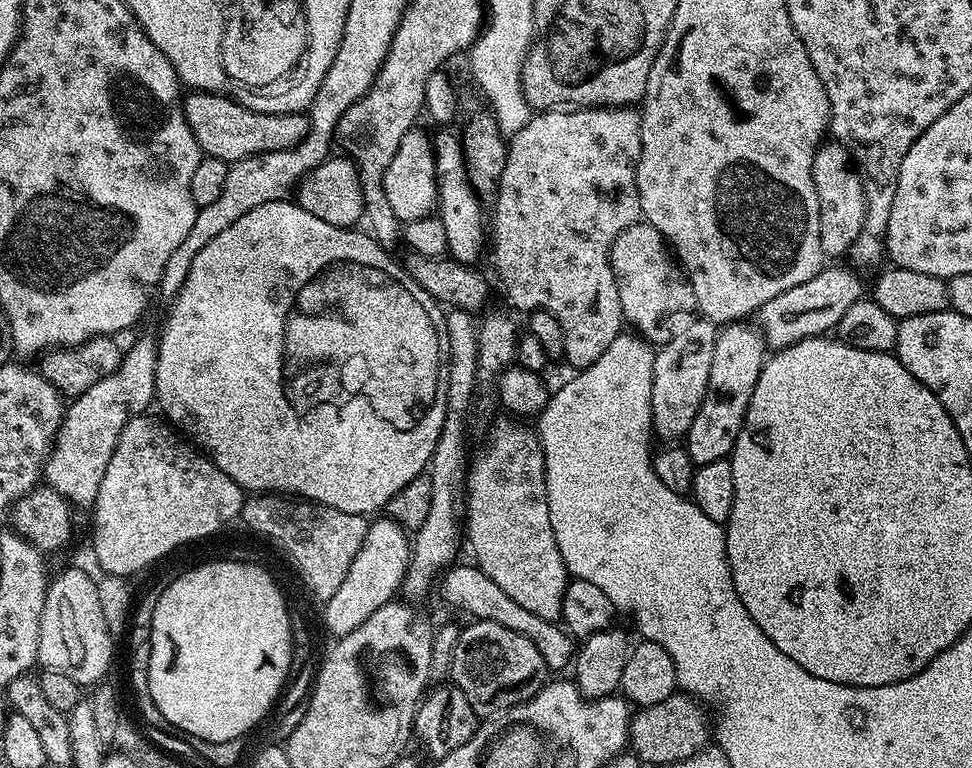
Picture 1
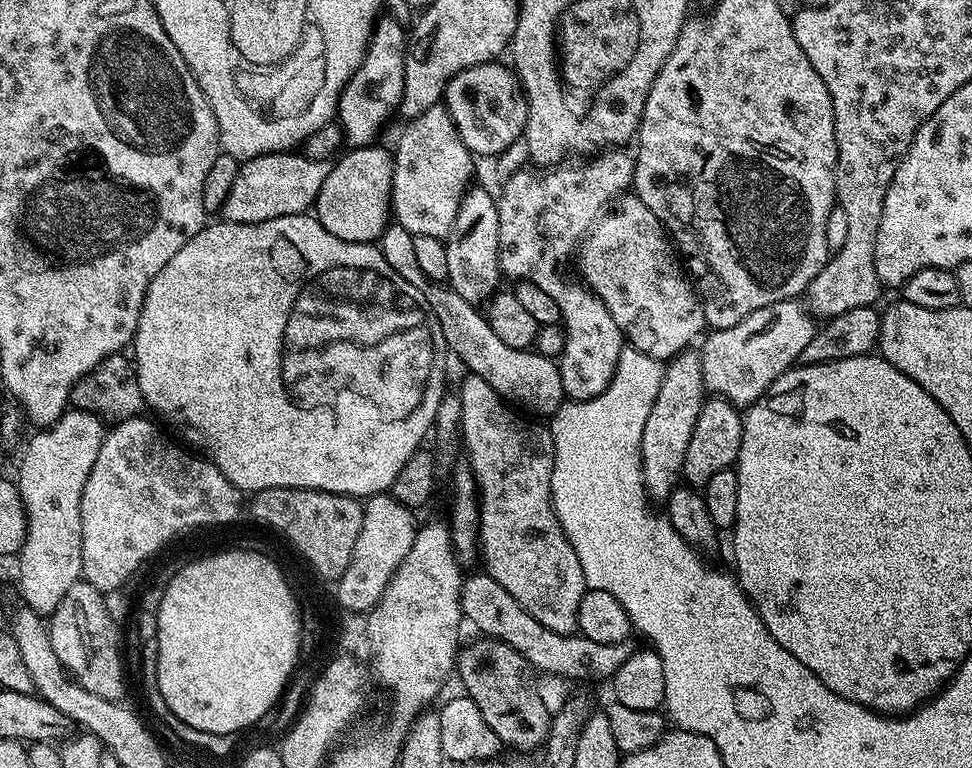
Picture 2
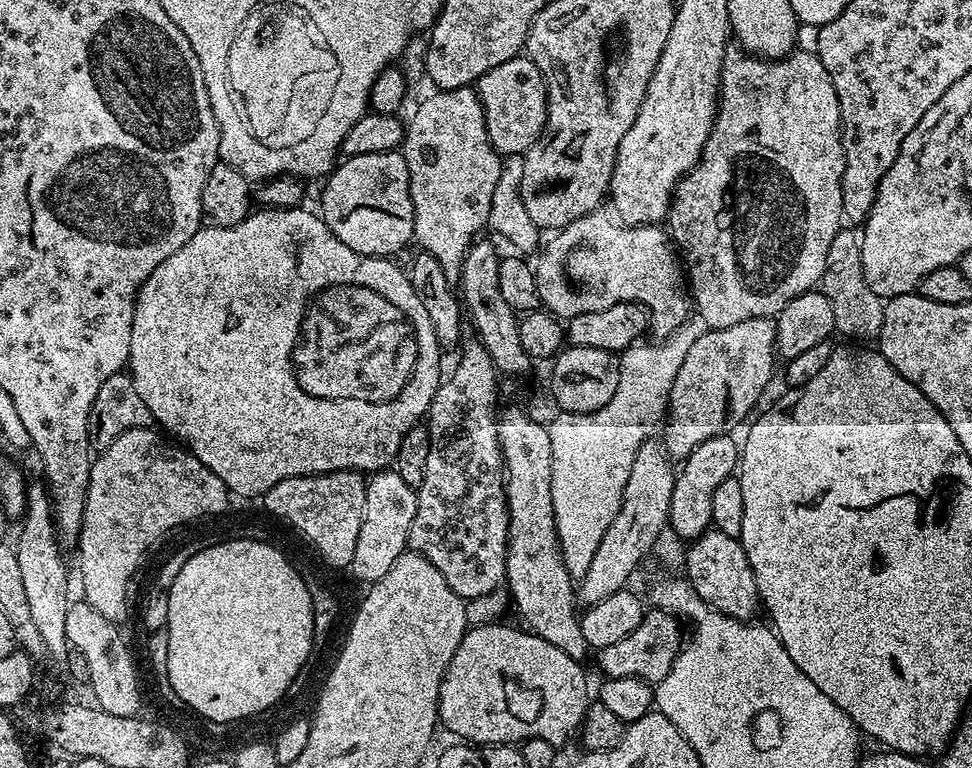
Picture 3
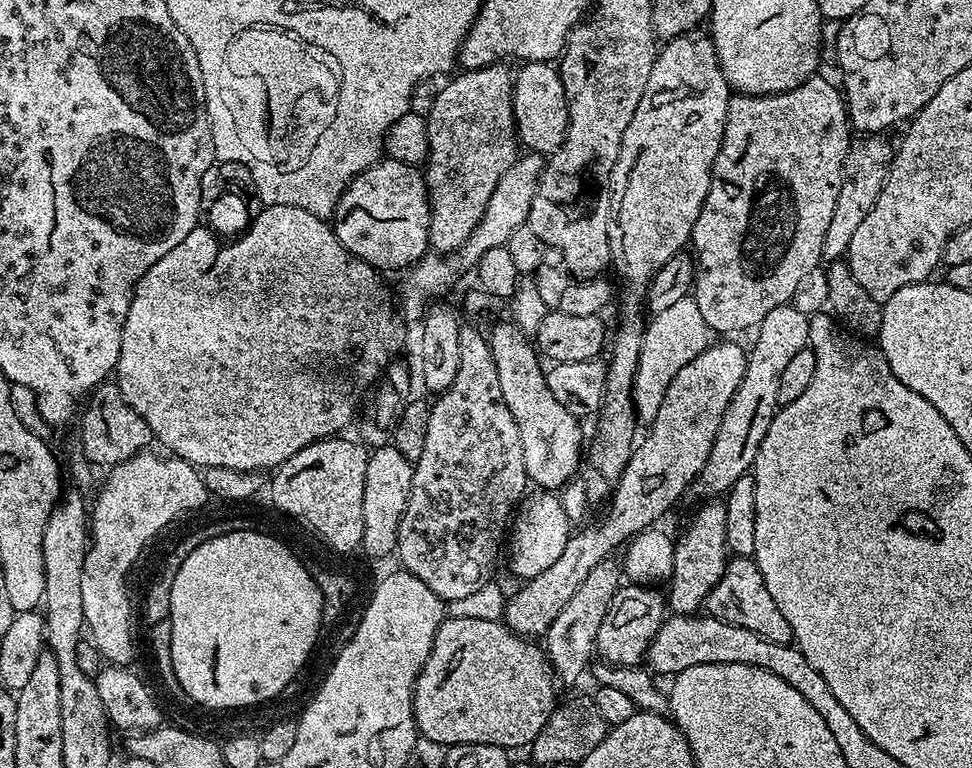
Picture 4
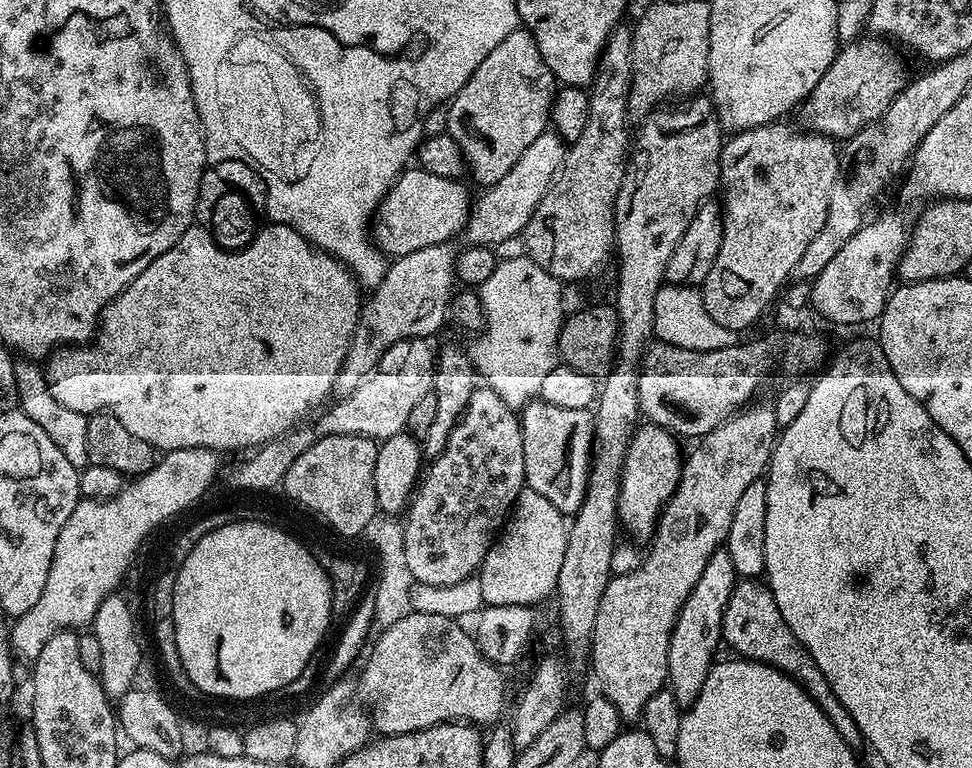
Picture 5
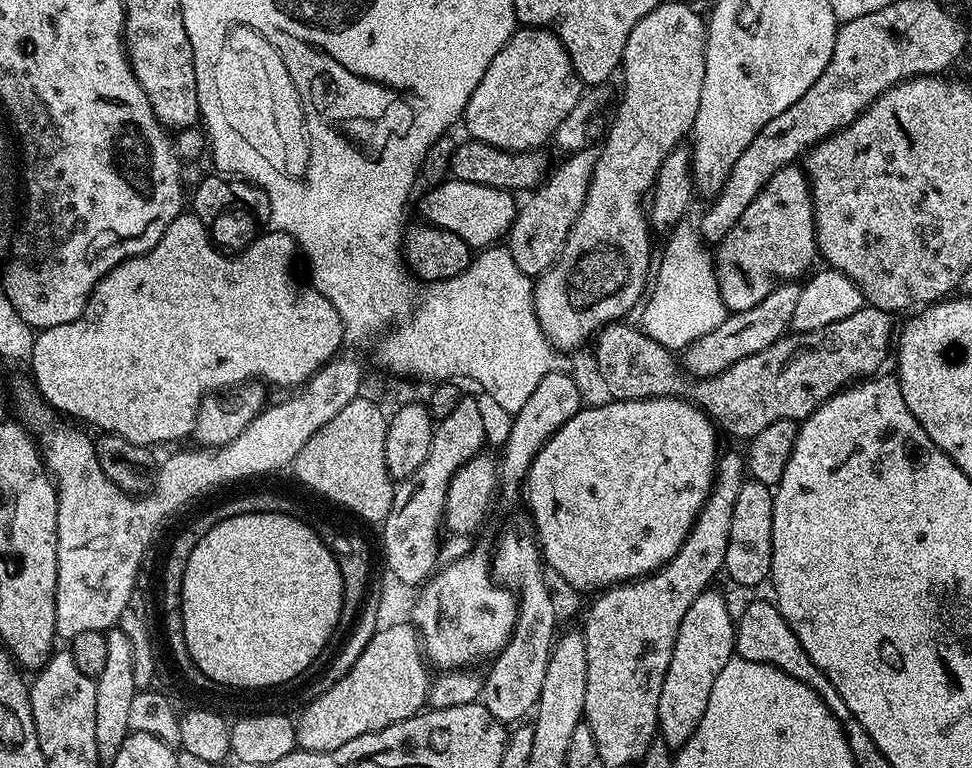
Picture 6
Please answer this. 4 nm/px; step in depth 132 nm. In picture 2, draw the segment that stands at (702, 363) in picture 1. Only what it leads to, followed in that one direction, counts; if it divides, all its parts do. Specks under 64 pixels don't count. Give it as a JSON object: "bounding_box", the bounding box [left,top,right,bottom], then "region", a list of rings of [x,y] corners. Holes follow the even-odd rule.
{"bounding_box":[642,350,705,501],"region":[[[685,350],[665,363],[662,386],[658,386],[658,398],[654,398],[650,418],[646,418],[646,426],[642,429],[642,478],[649,501],[667,501],[673,488],[681,483],[686,446],[690,446],[694,422],[698,422],[705,399],[699,351]]]}

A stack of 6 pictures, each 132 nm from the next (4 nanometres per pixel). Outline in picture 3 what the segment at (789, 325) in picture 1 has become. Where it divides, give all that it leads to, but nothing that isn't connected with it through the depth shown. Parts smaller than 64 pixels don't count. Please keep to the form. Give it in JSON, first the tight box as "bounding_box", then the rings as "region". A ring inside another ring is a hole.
{"bounding_box":[662,316,778,462],"region":[[[766,316],[746,318],[746,322],[737,322],[734,326],[705,330],[694,342],[694,346],[690,346],[690,351],[686,354],[682,366],[678,366],[674,386],[670,390],[666,423],[662,428],[664,448],[669,457],[673,461],[683,462],[695,448],[702,446],[702,442],[706,442],[708,438],[731,433],[733,431],[731,428],[735,424],[742,423],[741,425],[743,425],[744,416],[753,415],[752,407],[759,402],[764,387],[771,382],[772,367],[775,364],[778,364],[775,319]]]}

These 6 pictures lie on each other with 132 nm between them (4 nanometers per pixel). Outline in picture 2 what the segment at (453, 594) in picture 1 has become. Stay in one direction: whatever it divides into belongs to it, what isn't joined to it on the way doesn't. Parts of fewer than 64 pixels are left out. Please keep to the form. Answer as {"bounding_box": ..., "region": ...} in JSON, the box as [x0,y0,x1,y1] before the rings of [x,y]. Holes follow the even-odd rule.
{"bounding_box":[460,570,634,681],"region":[[[480,570],[477,576],[472,576],[463,581],[460,586],[460,611],[463,619],[468,620],[477,628],[481,637],[506,642],[522,658],[527,660],[533,669],[540,672],[549,672],[552,676],[565,676],[568,680],[604,680],[607,681],[630,658],[634,651],[631,639],[613,644],[602,642],[590,642],[590,638],[579,634],[567,636],[566,634],[554,634],[554,630],[546,630],[538,618],[526,614],[518,602],[514,602],[511,594],[498,586],[494,578]]]}

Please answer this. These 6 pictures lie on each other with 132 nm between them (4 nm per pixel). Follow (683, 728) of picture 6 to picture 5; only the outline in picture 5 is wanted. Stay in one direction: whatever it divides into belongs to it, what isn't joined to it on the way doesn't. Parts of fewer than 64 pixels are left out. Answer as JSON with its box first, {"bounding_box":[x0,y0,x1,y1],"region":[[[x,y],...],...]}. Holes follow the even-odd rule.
{"bounding_box":[668,551,737,706],"region":[[[728,551],[715,552],[706,562],[706,567],[702,569],[698,582],[694,582],[694,590],[690,590],[674,622],[674,630],[670,633],[668,643],[668,684],[681,706],[691,706],[696,701],[706,682],[708,672],[717,659],[716,647],[721,647],[722,644],[723,615],[737,583],[734,562],[730,562]]]}

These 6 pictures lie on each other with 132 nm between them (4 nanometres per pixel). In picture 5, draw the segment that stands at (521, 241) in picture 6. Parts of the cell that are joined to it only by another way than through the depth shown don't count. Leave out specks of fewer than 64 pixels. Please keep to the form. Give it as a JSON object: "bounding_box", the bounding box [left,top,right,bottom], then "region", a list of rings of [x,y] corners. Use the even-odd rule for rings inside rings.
{"bounding_box":[522,26,632,282],"region":[[[617,26],[608,36],[600,62],[587,93],[589,117],[576,141],[565,151],[560,173],[546,190],[542,202],[530,214],[530,222],[522,233],[527,259],[533,260],[542,270],[561,282],[584,280],[592,276],[604,263],[609,263],[616,243],[616,199],[622,186],[626,161],[630,155],[630,132],[628,136],[628,92],[632,88],[632,33],[624,26]]]}

